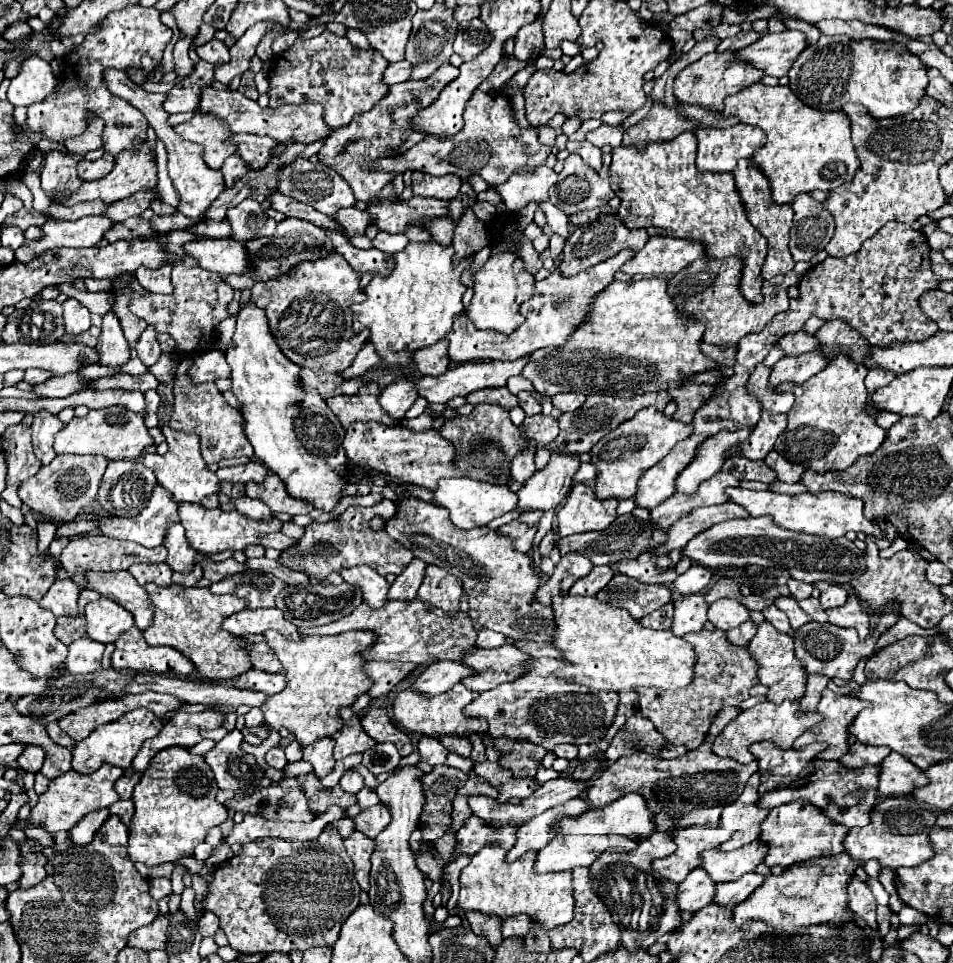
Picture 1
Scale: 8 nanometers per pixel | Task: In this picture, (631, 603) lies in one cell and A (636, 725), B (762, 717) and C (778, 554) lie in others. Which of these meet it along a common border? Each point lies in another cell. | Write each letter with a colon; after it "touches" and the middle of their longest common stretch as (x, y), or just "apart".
A: apart
B: apart
C: apart

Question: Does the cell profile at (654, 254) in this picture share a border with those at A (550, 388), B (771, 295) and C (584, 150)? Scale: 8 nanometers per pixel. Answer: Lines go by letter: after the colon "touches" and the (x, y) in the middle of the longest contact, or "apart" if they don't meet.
A: touches (655, 276)
B: touches (685, 266)
C: apart

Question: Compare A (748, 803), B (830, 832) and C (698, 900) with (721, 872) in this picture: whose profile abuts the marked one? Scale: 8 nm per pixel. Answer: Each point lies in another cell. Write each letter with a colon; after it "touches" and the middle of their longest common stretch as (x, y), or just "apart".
A: touches (736, 848)
B: touches (766, 848)
C: touches (708, 875)

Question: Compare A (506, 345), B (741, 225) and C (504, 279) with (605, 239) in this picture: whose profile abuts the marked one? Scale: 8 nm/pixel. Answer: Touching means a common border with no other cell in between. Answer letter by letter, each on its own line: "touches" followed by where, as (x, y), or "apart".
A: touches (593, 265)
B: touches (628, 227)
C: apart

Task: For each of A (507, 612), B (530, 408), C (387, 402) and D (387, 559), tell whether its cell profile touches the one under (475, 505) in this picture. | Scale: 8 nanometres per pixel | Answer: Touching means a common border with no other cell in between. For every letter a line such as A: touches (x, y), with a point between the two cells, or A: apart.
A: touches (453, 523)
B: apart
C: apart
D: apart

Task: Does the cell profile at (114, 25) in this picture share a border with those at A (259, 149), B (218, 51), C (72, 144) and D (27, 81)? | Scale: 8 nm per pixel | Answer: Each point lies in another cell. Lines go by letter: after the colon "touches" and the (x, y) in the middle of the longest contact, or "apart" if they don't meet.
A: apart
B: apart
C: touches (85, 128)
D: touches (42, 99)

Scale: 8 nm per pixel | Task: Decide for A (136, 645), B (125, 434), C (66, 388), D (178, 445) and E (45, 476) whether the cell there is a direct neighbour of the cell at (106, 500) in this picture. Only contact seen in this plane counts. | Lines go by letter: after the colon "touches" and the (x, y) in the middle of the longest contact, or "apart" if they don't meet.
A: apart
B: touches (123, 459)
C: apart
D: touches (149, 469)
E: touches (100, 479)

